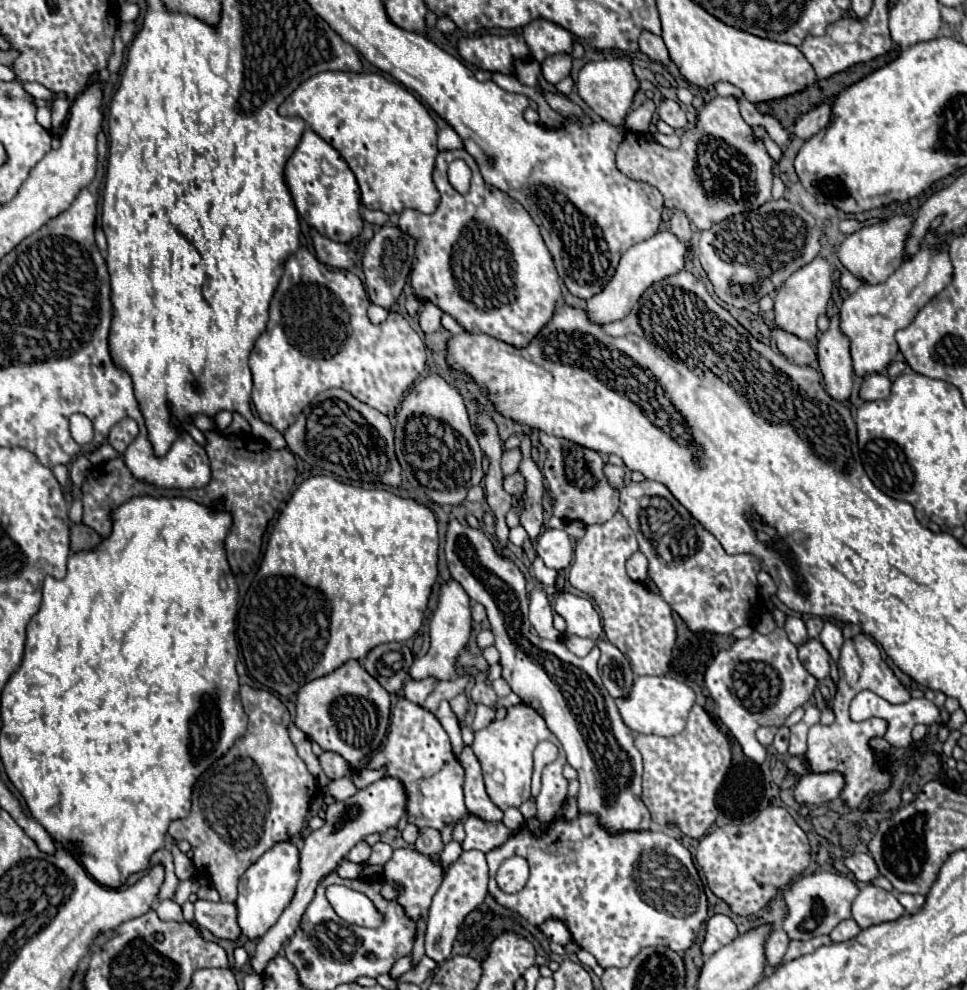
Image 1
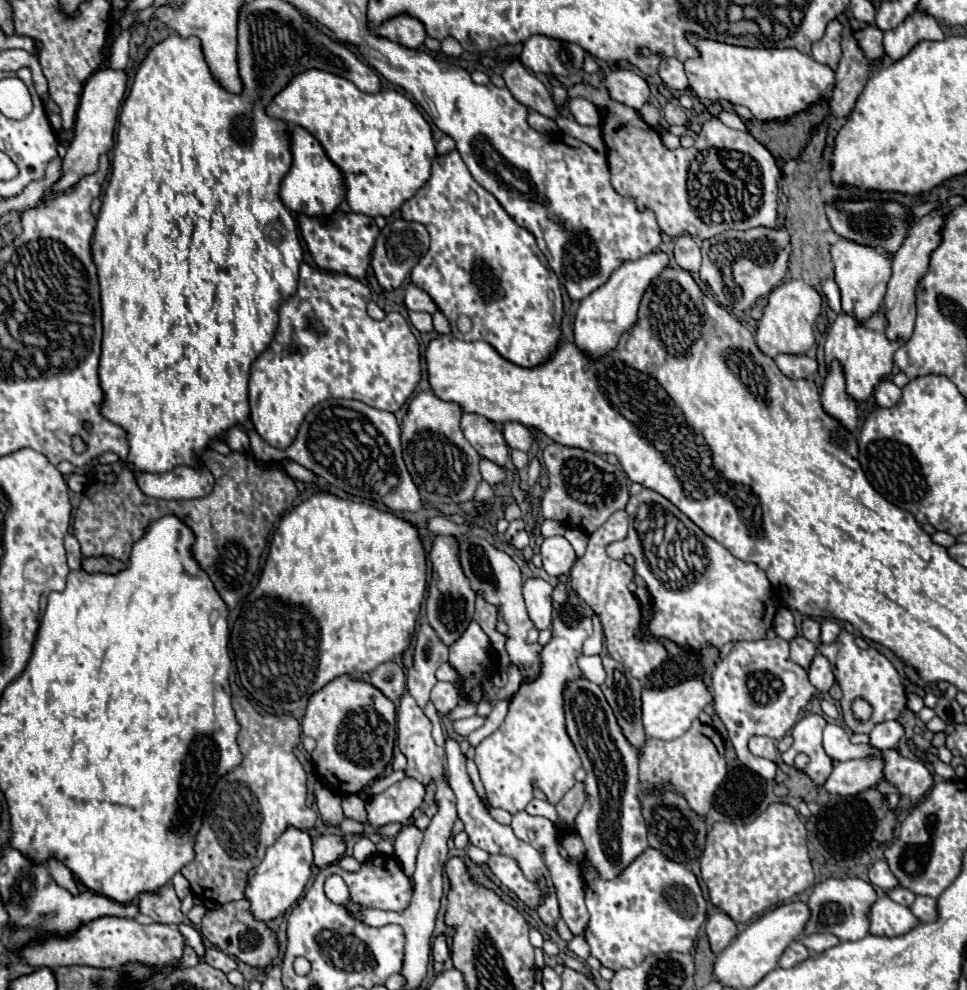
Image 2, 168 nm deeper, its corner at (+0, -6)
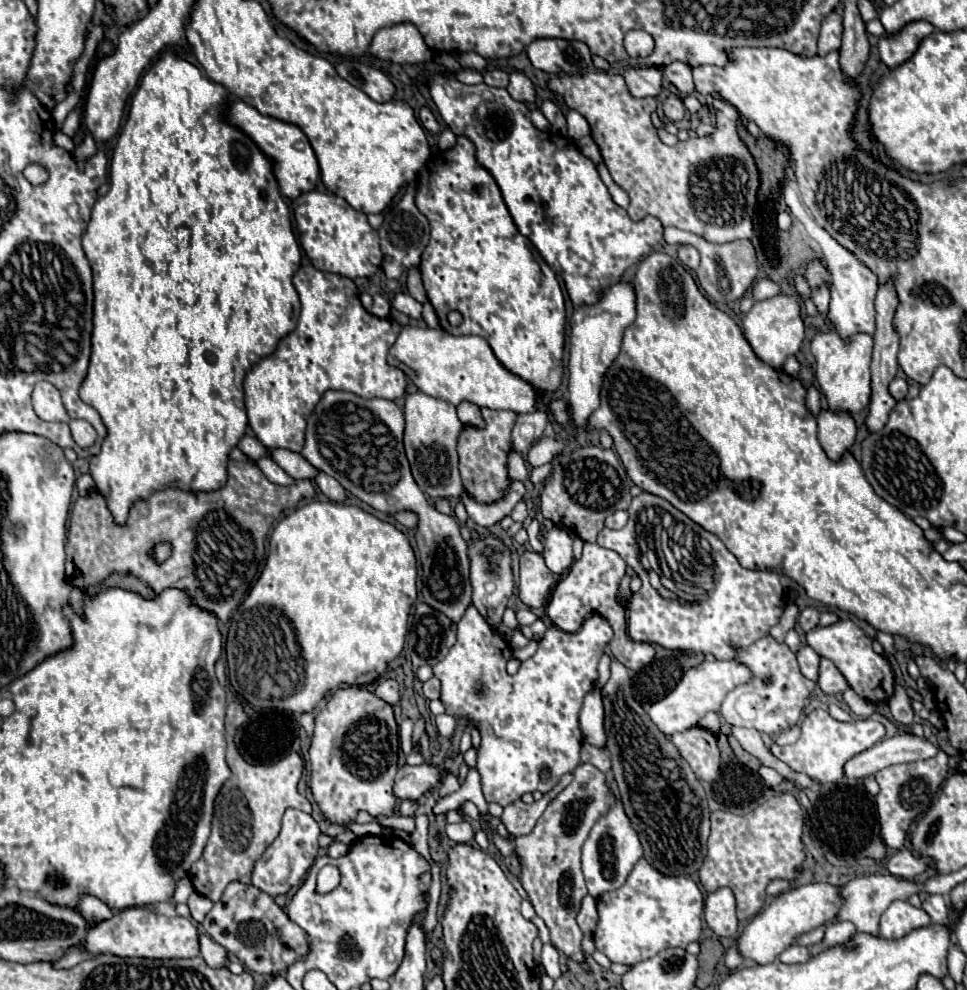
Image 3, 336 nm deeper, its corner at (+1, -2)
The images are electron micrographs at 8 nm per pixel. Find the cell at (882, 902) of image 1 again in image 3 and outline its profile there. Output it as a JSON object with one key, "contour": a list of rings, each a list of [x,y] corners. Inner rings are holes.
{"contour":[[[896,900],[886,908],[886,912],[880,918],[880,936],[886,940],[896,940],[916,928],[930,924],[932,920],[922,908],[914,908],[908,902]]]}

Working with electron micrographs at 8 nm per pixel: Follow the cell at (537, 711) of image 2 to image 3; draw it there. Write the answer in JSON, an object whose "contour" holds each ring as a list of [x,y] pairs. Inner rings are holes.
{"contour":[[[470,604],[458,622],[458,640],[450,648],[448,656],[432,666],[434,676],[440,680],[440,700],[452,716],[464,716],[470,726],[476,726],[482,736],[478,750],[478,774],[482,778],[482,792],[486,802],[498,802],[508,806],[510,802],[520,800],[526,792],[550,792],[552,786],[562,778],[562,774],[572,772],[580,764],[580,746],[582,732],[578,724],[578,714],[582,708],[584,696],[594,688],[598,680],[598,660],[604,654],[606,644],[612,640],[612,628],[602,616],[588,616],[582,628],[574,634],[560,628],[546,630],[540,640],[538,652],[522,662],[522,668],[510,676],[506,672],[506,662],[510,660],[510,644],[482,618],[474,604]],[[540,768],[552,768],[552,780],[540,780]]]}

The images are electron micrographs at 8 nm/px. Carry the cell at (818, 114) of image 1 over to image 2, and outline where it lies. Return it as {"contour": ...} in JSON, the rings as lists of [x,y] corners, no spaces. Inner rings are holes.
{"contour":[[[847,26],[843,34],[843,58],[835,72],[835,90],[829,102],[829,116],[833,118],[849,116],[857,96],[861,94],[867,82],[867,72],[869,72],[869,62],[859,50]]]}

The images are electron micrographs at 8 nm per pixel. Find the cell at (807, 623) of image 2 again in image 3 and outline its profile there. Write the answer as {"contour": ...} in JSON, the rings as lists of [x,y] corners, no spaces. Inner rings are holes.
{"contour":[[[804,608],[804,610],[800,612],[800,618],[798,618],[800,628],[802,628],[804,632],[816,628],[816,626],[818,626],[818,616],[820,616],[820,612],[818,612],[816,608]]]}

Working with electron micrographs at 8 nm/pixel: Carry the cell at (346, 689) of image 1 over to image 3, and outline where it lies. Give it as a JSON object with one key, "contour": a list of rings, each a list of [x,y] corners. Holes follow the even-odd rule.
{"contour":[[[358,686],[336,690],[328,704],[324,704],[320,712],[316,712],[316,728],[310,746],[310,790],[324,818],[344,826],[348,822],[354,822],[360,810],[366,810],[374,818],[396,814],[398,798],[392,792],[396,770],[398,730],[392,706],[384,704],[384,700],[380,700],[376,694]]]}

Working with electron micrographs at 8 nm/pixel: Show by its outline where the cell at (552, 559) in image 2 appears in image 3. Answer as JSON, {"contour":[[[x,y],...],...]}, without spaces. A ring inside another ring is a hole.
{"contour":[[[552,528],[544,534],[544,552],[546,566],[554,574],[562,574],[570,568],[572,556],[572,532],[568,528]]]}

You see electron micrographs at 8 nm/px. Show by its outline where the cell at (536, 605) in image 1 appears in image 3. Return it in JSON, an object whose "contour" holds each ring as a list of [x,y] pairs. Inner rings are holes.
{"contour":[[[526,550],[520,556],[520,582],[518,582],[520,600],[530,608],[538,608],[546,602],[554,586],[556,586],[556,578],[546,568],[542,554],[534,550]]]}

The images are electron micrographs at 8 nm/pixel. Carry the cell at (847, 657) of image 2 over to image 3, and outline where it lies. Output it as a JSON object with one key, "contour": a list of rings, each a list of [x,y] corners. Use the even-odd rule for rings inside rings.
{"contour":[[[838,620],[836,624],[830,624],[830,626],[816,626],[806,632],[806,642],[818,656],[824,656],[836,664],[836,668],[848,680],[850,688],[860,698],[864,698],[864,692],[862,692],[864,688],[870,688],[868,698],[874,702],[888,700],[888,696],[894,692],[894,688],[892,688],[894,678],[892,678],[890,664],[886,662],[884,656],[880,656],[872,650],[872,640],[852,620]]]}

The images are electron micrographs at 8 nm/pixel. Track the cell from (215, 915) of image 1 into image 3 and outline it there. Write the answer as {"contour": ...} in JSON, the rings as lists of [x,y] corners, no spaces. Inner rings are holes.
{"contour":[[[230,882],[226,886],[222,898],[206,914],[202,932],[224,946],[230,954],[238,956],[248,970],[258,974],[282,974],[298,960],[304,960],[310,952],[308,934],[288,918],[276,900],[256,886],[242,882]]]}

